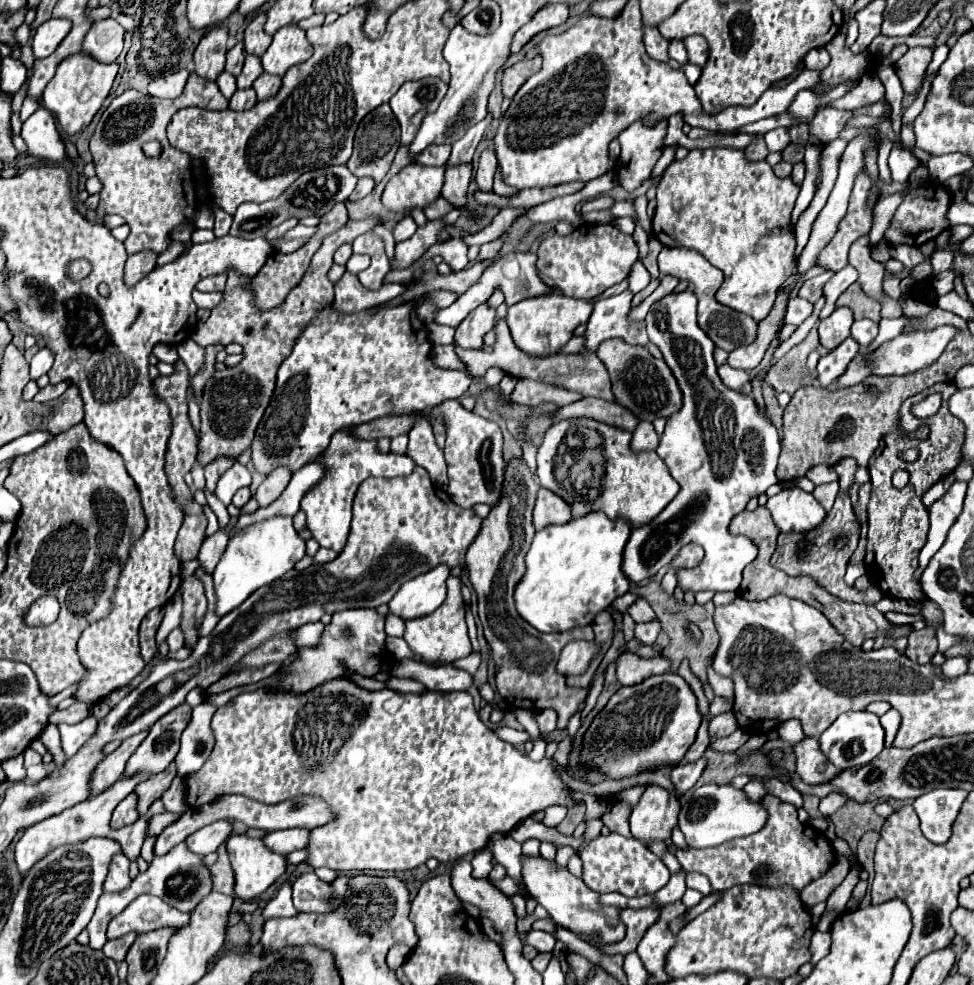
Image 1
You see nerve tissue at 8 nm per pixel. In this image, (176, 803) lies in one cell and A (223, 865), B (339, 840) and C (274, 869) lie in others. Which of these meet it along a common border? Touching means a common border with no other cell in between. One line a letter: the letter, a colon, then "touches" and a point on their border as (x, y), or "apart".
A: apart
B: touches (185, 792)
C: apart

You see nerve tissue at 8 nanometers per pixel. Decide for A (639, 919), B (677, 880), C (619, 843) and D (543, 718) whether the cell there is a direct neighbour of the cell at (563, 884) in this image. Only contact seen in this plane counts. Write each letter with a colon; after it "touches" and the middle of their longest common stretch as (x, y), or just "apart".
A: touches (625, 931)
B: touches (609, 904)
C: touches (589, 887)
D: apart

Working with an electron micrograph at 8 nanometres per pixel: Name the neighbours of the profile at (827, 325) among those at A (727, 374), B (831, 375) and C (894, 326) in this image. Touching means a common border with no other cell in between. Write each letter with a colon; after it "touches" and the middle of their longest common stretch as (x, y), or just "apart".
A: apart
B: touches (837, 345)
C: apart

